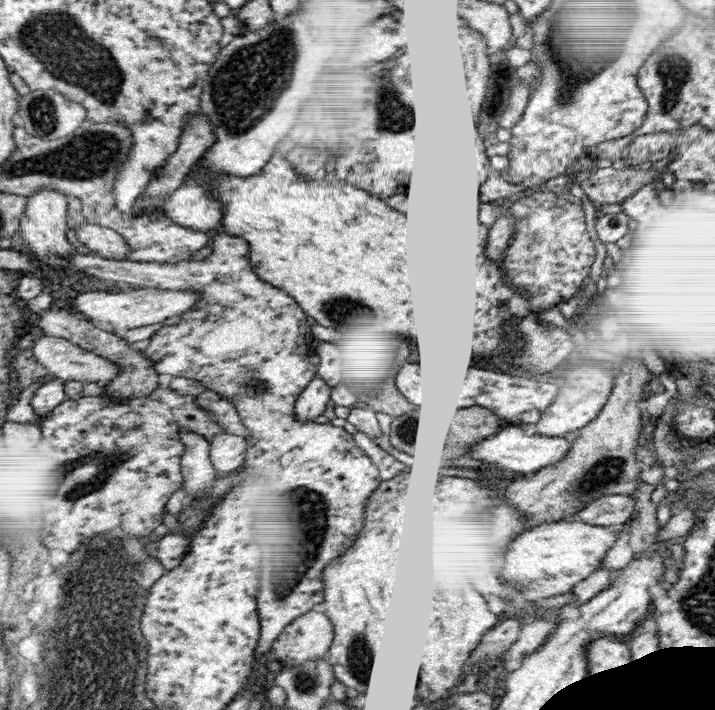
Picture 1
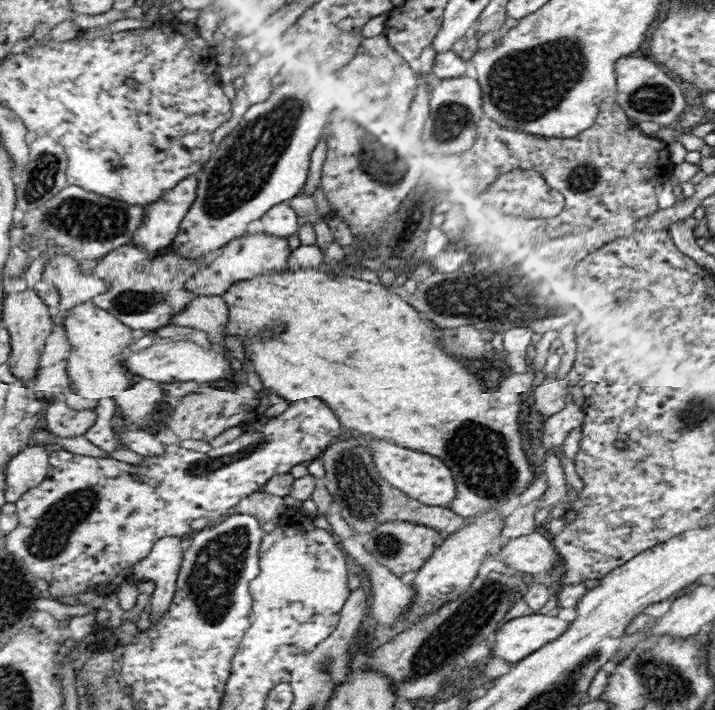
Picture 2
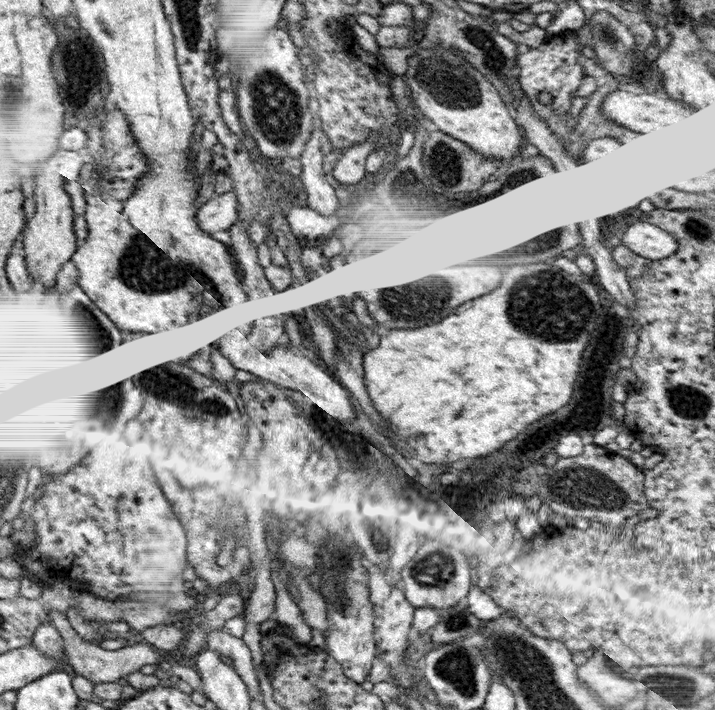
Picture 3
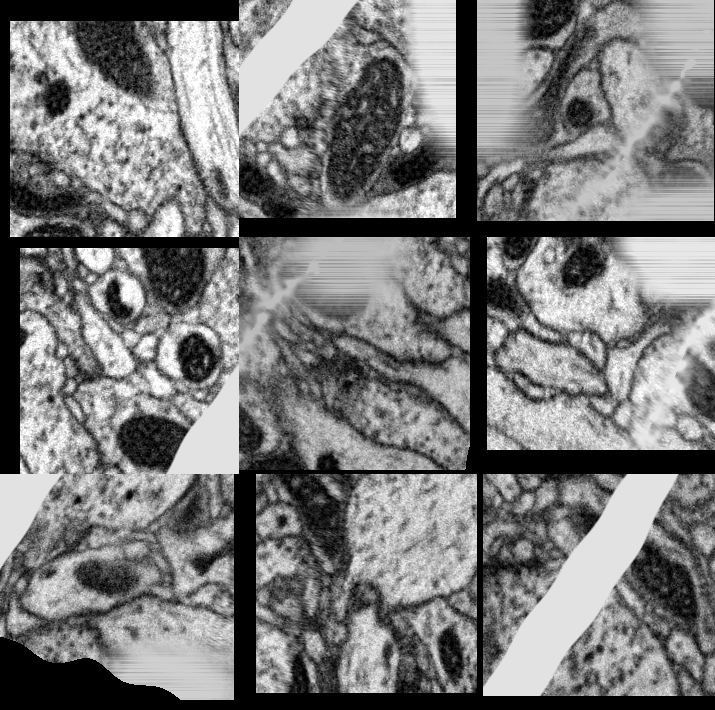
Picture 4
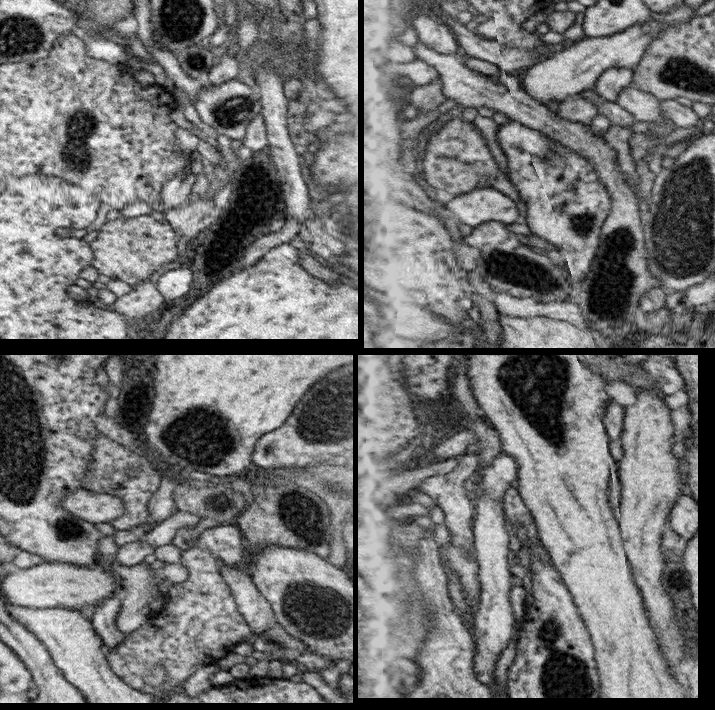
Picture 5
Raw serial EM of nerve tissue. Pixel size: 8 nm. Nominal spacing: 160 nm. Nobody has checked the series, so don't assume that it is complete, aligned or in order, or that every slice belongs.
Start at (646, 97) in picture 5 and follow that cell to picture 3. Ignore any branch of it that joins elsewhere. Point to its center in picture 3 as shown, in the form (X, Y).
(87, 659)

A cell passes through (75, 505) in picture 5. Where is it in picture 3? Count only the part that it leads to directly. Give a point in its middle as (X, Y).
(649, 242)

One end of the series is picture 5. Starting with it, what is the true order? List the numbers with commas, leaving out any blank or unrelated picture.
5, 3, 4, 2, 1

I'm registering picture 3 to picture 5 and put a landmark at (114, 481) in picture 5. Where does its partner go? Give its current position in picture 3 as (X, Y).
(647, 268)

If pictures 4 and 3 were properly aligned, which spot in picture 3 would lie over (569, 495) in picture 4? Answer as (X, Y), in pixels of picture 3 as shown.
(253, 602)

